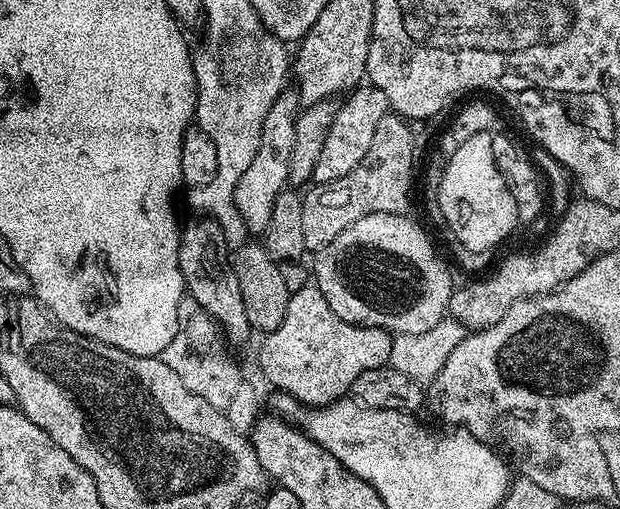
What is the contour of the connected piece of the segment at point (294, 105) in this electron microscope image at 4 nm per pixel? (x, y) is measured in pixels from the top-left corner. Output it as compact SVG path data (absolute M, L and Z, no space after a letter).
M281 89L280 95L270 104L270 112L262 120L262 136L258 140L258 152L254 160L242 174L242 180L234 188L233 206L242 216L247 233L252 236L263 235L266 224L270 224L270 212L274 200L286 188L290 172L290 155L294 148L294 124L302 109L299 94L295 89Z

